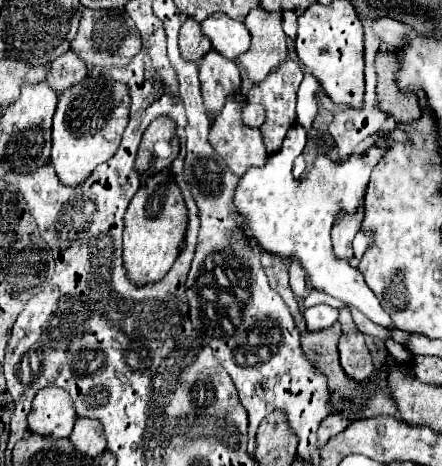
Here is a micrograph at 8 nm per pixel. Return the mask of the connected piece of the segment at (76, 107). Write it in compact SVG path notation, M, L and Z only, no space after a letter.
M87 76L77 86L71 86L59 96L55 118L53 118L53 152L51 152L51 164L55 166L55 172L59 180L67 186L79 186L83 184L89 174L95 170L95 166L107 162L119 148L121 136L125 126L129 124L129 88L123 82L115 82L105 76Z

